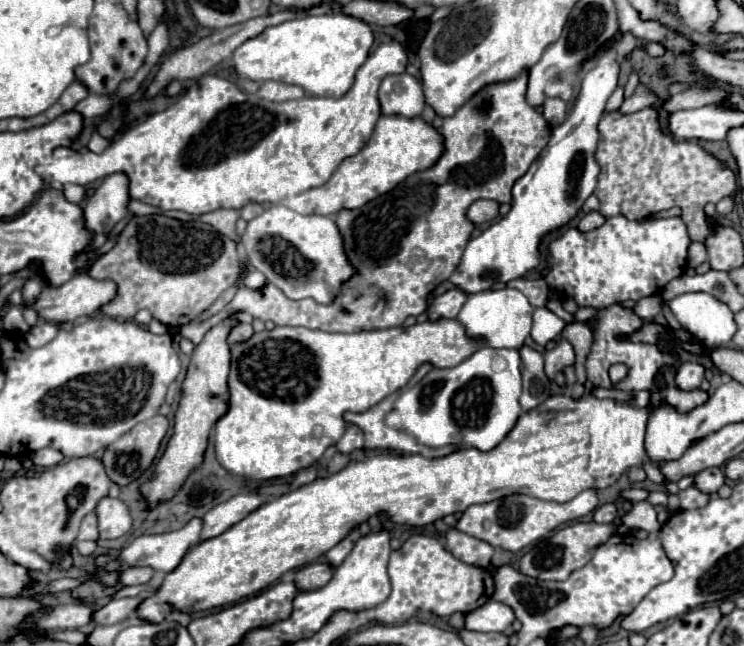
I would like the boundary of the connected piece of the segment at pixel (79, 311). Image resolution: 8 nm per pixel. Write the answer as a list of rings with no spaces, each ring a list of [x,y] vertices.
[[[87,273],[69,279],[61,287],[45,287],[35,303],[35,309],[43,321],[61,319],[73,321],[77,317],[91,317],[103,305],[117,295],[117,283],[97,281]]]

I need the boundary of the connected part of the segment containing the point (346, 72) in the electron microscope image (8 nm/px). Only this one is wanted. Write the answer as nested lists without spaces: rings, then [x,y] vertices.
[[[317,15],[267,27],[261,35],[245,41],[231,59],[235,79],[283,81],[303,87],[319,97],[343,97],[353,85],[357,69],[369,57],[373,45],[371,27],[351,15]]]

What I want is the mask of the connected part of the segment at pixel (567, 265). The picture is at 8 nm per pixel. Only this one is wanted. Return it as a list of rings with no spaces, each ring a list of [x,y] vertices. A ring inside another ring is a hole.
[[[615,215],[615,217],[607,217],[601,227],[589,233],[583,233],[577,227],[571,227],[561,237],[553,239],[547,249],[549,273],[545,275],[545,281],[557,295],[573,299],[577,307],[603,309],[617,301],[639,301],[643,297],[659,295],[671,279],[685,273],[689,245],[691,245],[691,239],[687,233],[687,225],[683,223],[681,217],[629,221],[623,215]]]

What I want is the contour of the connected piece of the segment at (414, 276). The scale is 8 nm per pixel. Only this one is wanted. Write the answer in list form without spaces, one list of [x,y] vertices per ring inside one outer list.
[[[527,69],[509,81],[499,81],[485,85],[481,91],[477,91],[465,105],[461,105],[455,115],[443,119],[441,133],[445,137],[445,153],[441,159],[427,171],[415,173],[397,187],[387,199],[379,197],[371,203],[367,203],[361,209],[345,209],[333,215],[341,235],[343,235],[343,247],[349,263],[355,267],[355,273],[343,283],[341,291],[329,305],[321,305],[313,299],[289,299],[279,287],[273,283],[267,283],[263,289],[249,289],[241,287],[235,295],[235,299],[215,317],[203,321],[203,323],[187,323],[181,327],[181,335],[191,339],[195,345],[203,339],[205,331],[213,325],[217,325],[227,313],[235,311],[247,311],[255,319],[261,321],[273,321],[277,327],[281,325],[301,325],[307,329],[321,329],[321,331],[341,331],[341,333],[355,333],[365,329],[389,329],[389,327],[401,327],[407,317],[417,317],[425,313],[427,309],[427,297],[431,291],[449,279],[449,275],[455,271],[463,249],[475,229],[475,225],[467,219],[467,209],[477,199],[495,199],[499,203],[511,201],[511,187],[519,177],[527,173],[531,163],[539,157],[543,147],[549,143],[551,129],[545,121],[545,117],[529,107],[525,101],[527,91]]]

